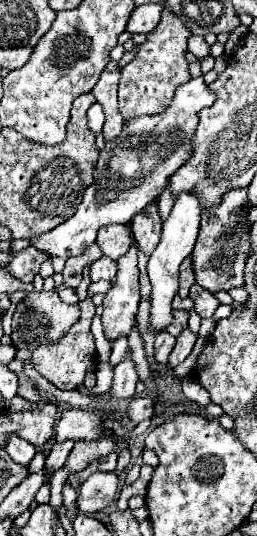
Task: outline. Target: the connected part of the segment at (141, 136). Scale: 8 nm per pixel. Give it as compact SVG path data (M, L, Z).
M192 78L176 90L166 112L158 116L140 116L124 124L122 134L116 140L106 142L104 150L100 152L94 170L94 184L86 188L78 212L52 232L34 238L34 246L50 256L82 256L94 244L96 232L102 226L128 224L162 192L168 176L176 172L190 156L190 138L198 124L196 112L214 104L214 100L216 96L208 90L204 78Z

